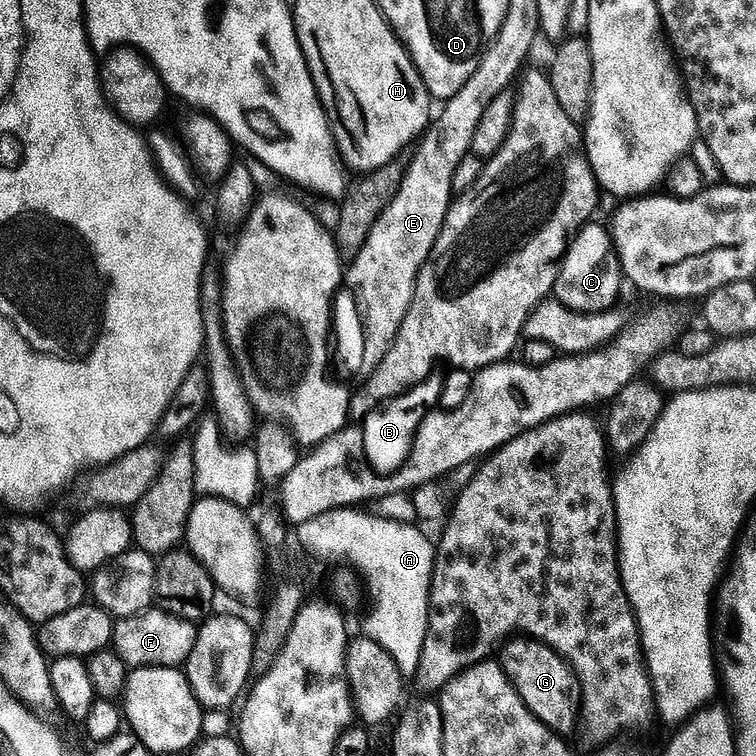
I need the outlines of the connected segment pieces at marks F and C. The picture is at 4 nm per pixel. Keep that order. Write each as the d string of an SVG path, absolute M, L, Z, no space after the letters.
M149 610L117 619L114 624L114 650L132 668L178 668L187 665L194 650L197 625L179 620L169 612Z
M589 222L576 233L560 264L560 276L556 279L555 299L570 310L584 313L606 311L617 303L620 296L622 273L612 247L607 227Z

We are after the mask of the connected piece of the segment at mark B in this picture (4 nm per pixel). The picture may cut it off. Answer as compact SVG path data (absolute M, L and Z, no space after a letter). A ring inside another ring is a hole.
M432 372L418 386L377 406L362 422L366 461L378 475L396 473L410 459L414 438L425 418L439 407L444 388L442 372Z

